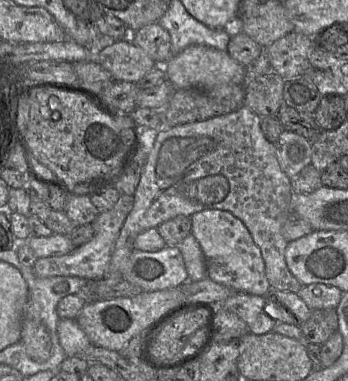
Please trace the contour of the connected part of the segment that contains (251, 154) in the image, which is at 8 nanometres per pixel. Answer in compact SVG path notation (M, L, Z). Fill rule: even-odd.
M242 105L231 113L204 121L159 129L133 196L133 209L128 214L115 243L105 278L122 277L125 263L134 251L134 240L141 232L157 228L179 215L191 217L203 210L219 209L231 212L247 227L261 251L265 274L271 288L298 293L303 286L287 266L285 250L288 242L282 234L284 224L292 216L291 179L281 170L276 158L275 145L265 138L260 128L260 117L247 106Z

